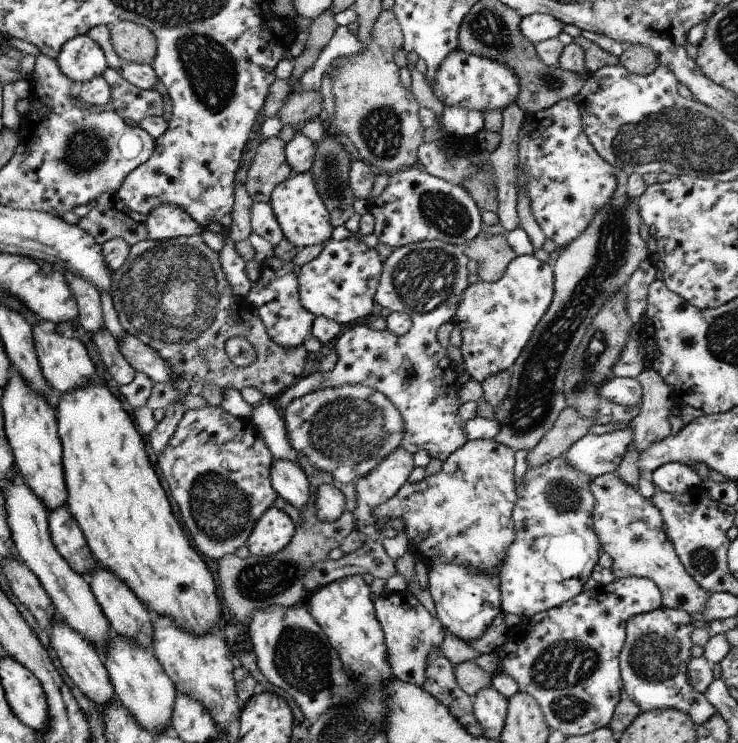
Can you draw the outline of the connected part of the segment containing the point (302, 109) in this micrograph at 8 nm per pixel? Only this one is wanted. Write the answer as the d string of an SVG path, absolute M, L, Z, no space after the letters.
M320 91L292 92L288 100L278 110L279 119L283 124L298 126L313 121L322 112L322 95Z

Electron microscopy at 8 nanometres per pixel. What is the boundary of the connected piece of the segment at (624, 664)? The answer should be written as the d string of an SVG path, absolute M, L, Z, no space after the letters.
M664 606L653 611L633 616L626 623L626 638L619 654L619 667L623 680L623 694L630 697L643 712L664 707L685 712L697 726L706 722L717 710L708 702L704 693L692 688L689 681L688 665L693 658L690 650L694 646L691 634L693 631L692 616L682 609L669 609Z

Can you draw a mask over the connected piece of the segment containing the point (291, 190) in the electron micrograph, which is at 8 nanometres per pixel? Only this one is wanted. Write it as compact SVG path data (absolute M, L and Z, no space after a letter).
M308 171L293 174L283 180L272 191L270 202L276 222L282 229L284 238L288 239L298 250L314 245L322 245L331 239L333 226L328 209L318 194L313 174Z

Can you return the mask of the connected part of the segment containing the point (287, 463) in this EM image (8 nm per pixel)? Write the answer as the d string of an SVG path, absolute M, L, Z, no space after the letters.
M274 459L270 467L270 480L273 489L300 511L308 502L312 491L305 470L298 461Z

